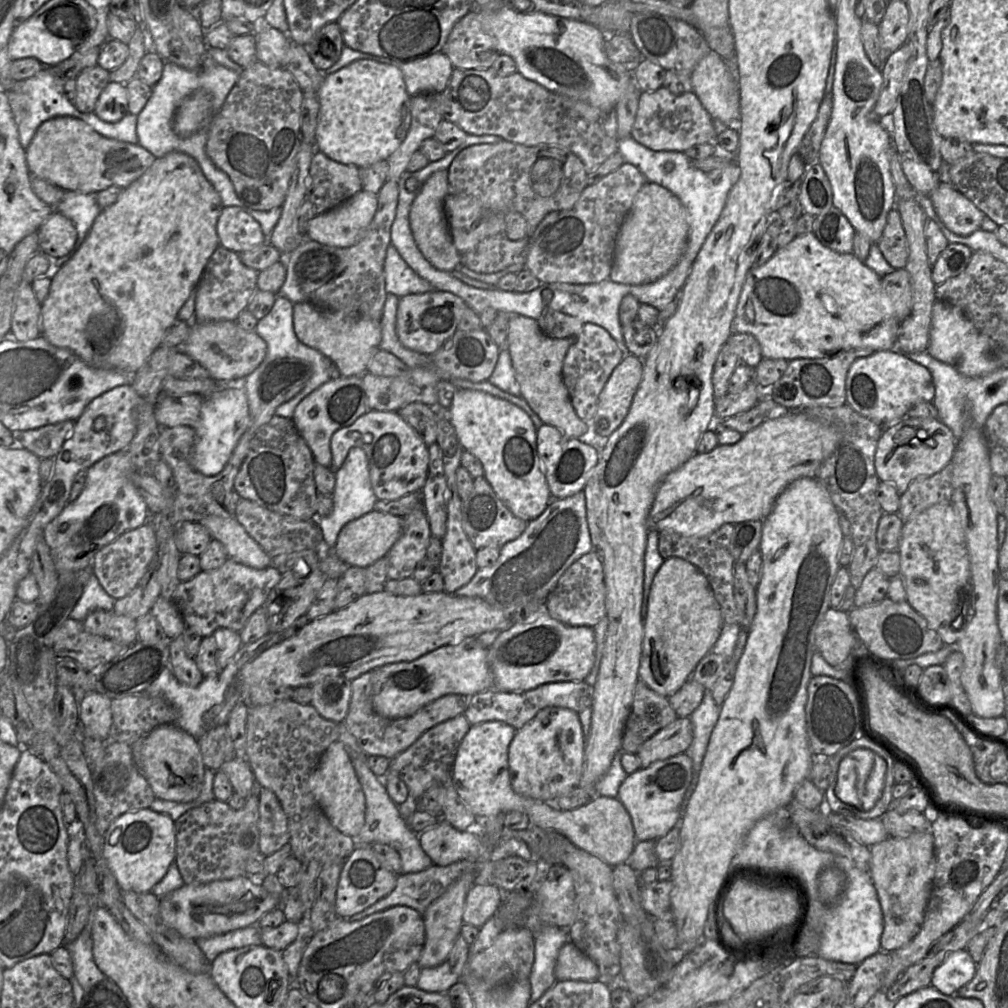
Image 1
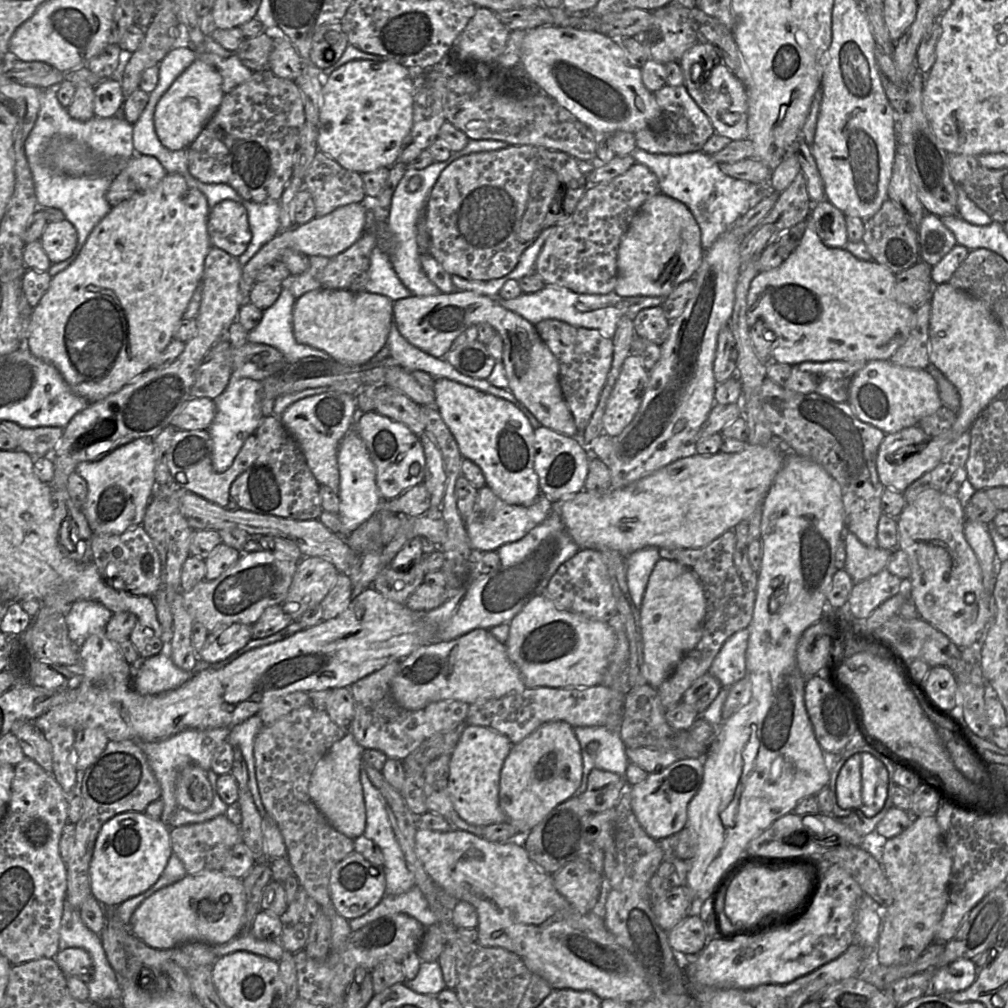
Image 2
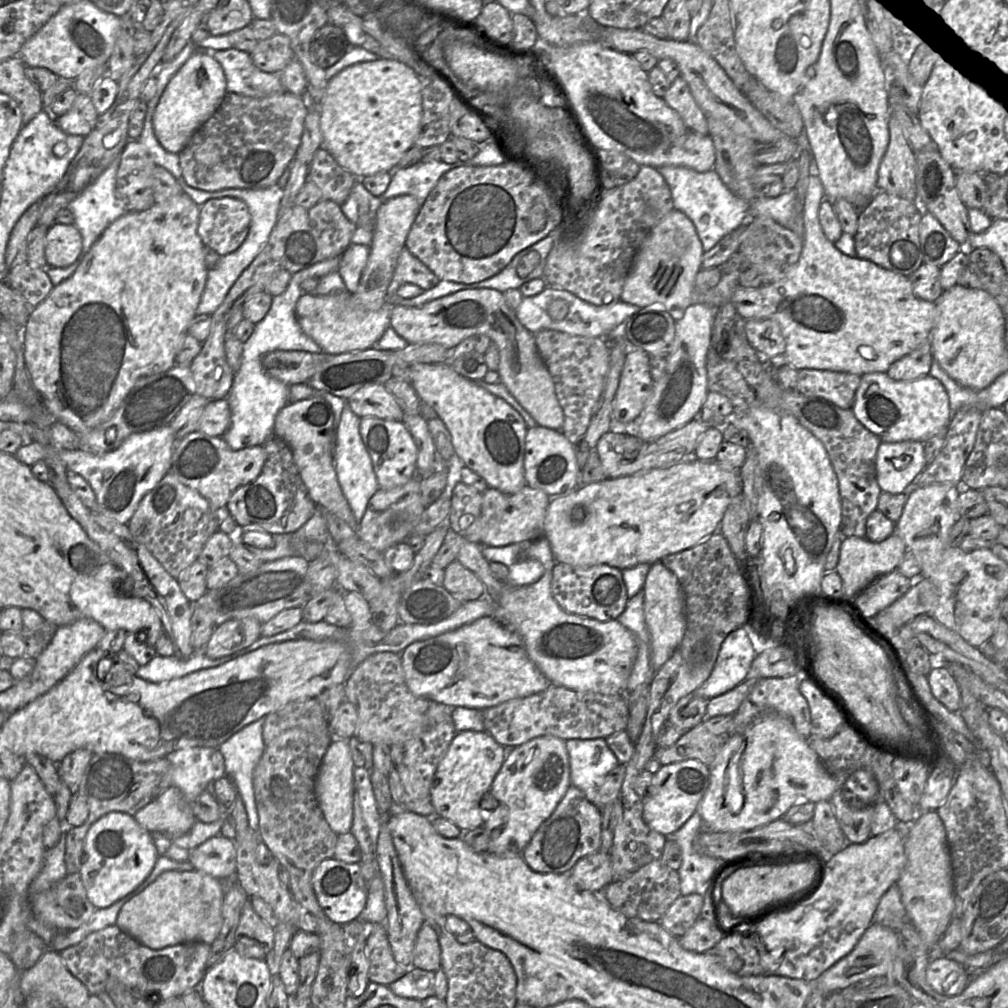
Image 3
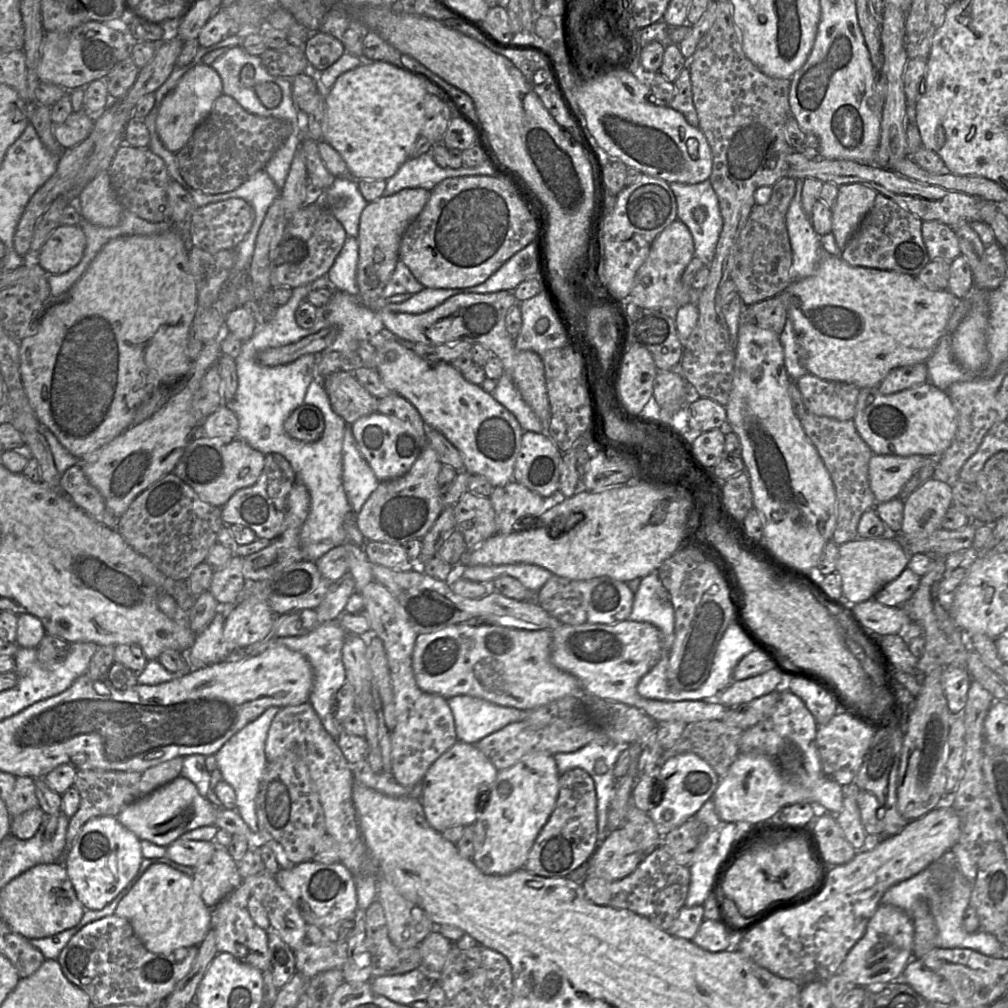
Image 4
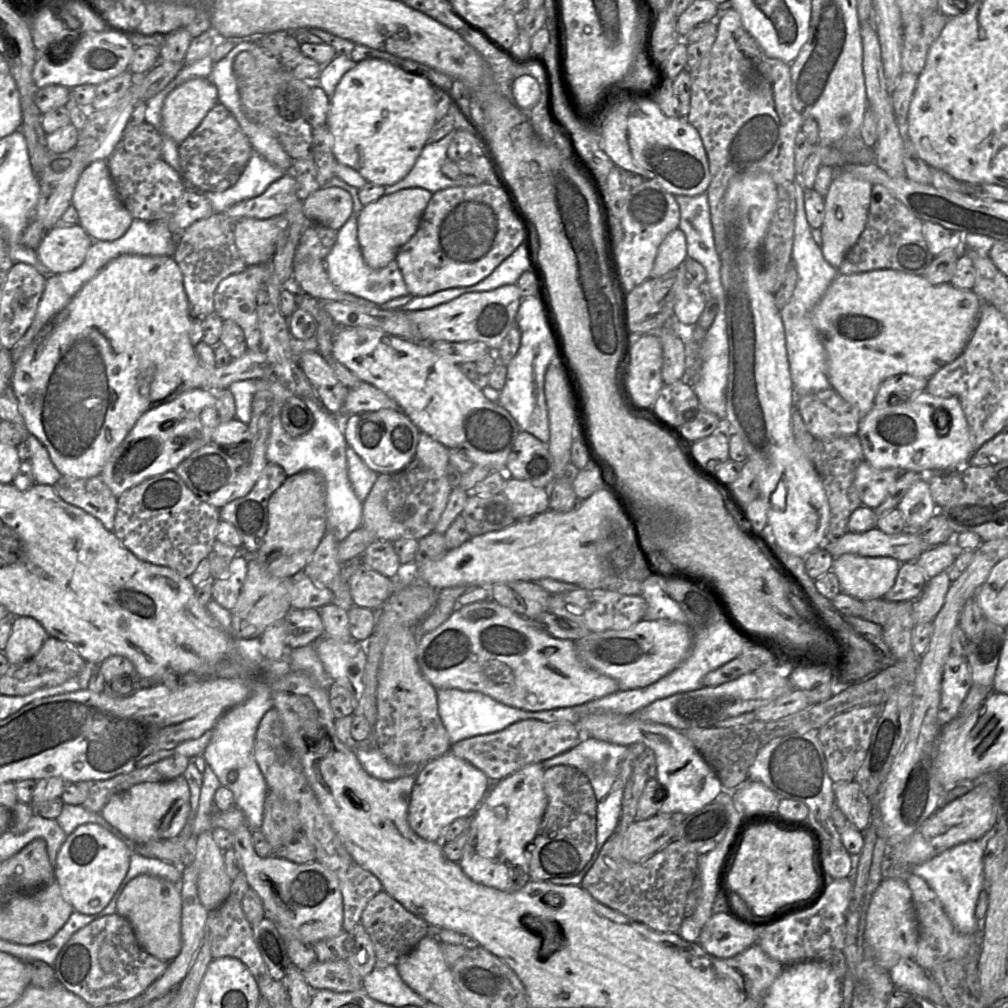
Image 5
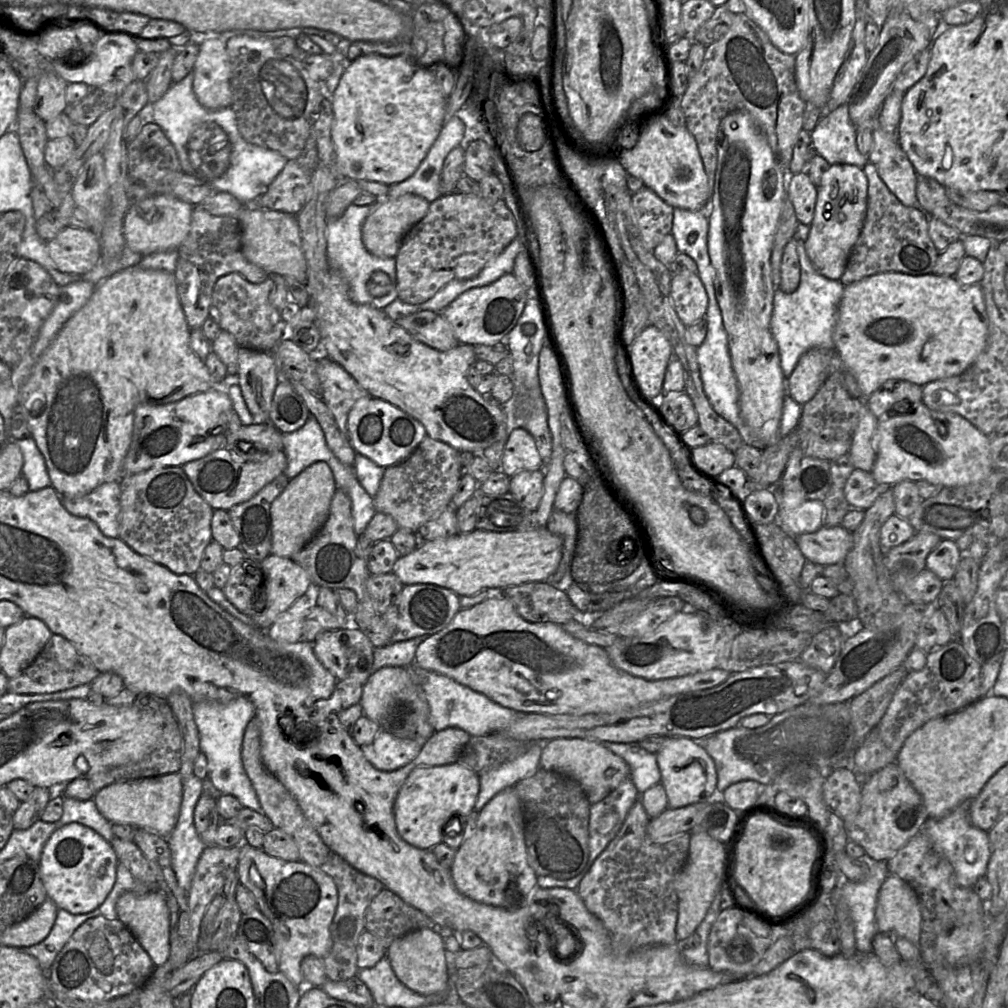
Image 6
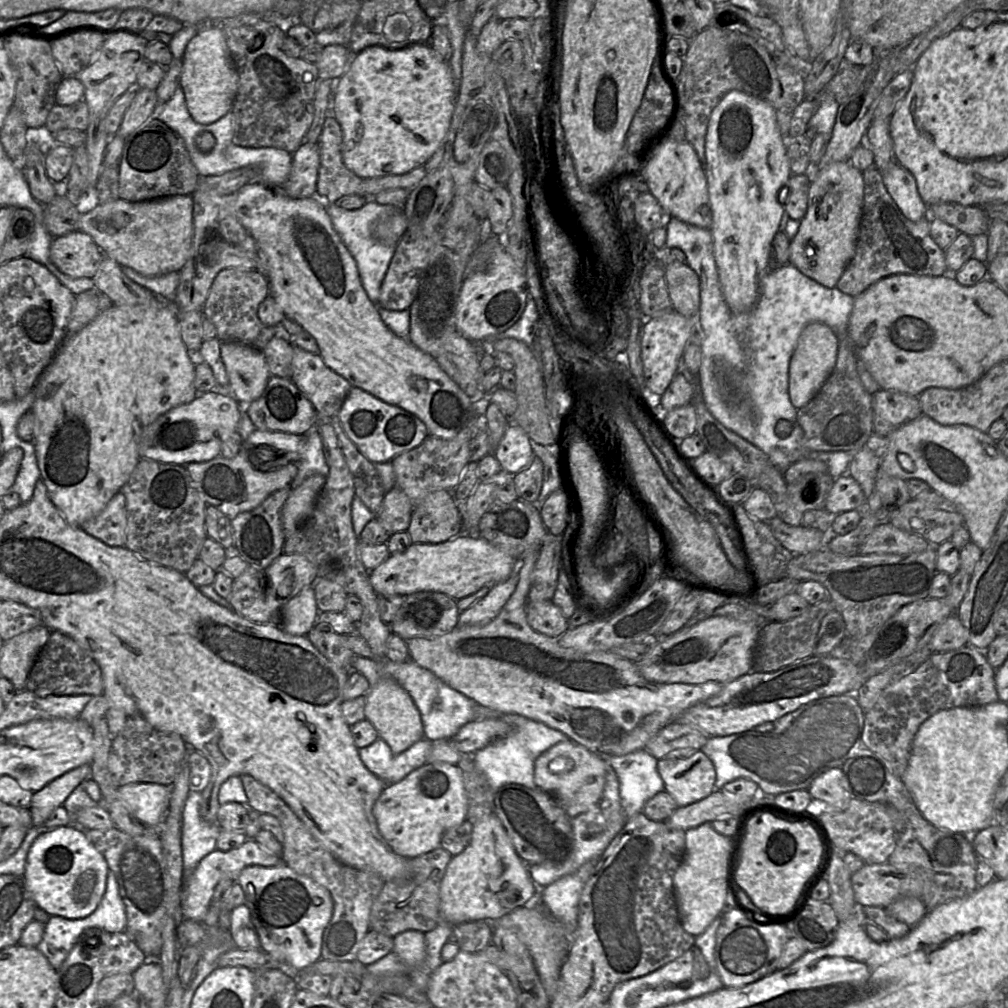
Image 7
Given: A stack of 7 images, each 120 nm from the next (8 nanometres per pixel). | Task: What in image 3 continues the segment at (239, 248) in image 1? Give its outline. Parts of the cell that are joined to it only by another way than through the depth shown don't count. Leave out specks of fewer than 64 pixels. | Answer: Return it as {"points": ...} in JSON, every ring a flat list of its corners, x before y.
{"points":[[232,197,209,199,200,206,197,233,206,248,224,256,244,242,250,223,244,201]]}

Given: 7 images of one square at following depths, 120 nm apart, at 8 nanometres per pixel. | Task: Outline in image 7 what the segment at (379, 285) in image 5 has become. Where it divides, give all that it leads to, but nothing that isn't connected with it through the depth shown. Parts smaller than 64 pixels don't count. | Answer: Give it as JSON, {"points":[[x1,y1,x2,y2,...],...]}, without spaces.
{"points":[[368,199,362,208,354,211,346,210,337,203,325,204,325,208,335,230,356,262,361,283,368,298,374,304,377,304,381,286,394,256,396,247,387,246,377,240,374,236,374,227,379,221,398,213,400,208,403,207,380,205,372,199]]}

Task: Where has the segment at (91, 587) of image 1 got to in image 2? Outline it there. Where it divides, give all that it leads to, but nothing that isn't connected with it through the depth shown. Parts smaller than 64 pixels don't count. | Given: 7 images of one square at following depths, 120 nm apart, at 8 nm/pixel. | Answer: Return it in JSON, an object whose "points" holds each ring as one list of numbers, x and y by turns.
{"points":[[78,600,65,615,69,638,81,647,88,636,105,629,112,612,92,600]]}

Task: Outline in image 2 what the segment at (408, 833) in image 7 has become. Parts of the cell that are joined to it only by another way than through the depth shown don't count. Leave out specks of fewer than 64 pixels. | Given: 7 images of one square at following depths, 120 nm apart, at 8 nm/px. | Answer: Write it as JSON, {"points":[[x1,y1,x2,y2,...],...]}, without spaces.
{"points":[[466,725,451,754,448,791,454,811,467,823,486,827,507,821,499,803,500,773,511,747,511,741,490,728]]}

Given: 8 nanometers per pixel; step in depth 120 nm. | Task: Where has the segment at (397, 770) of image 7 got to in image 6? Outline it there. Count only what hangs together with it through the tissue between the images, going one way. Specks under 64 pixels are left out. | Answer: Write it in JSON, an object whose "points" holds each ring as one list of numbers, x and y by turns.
{"points":[[380,731,375,740,360,747,365,759,377,770,392,772,412,762,420,753,423,742,395,738]]}

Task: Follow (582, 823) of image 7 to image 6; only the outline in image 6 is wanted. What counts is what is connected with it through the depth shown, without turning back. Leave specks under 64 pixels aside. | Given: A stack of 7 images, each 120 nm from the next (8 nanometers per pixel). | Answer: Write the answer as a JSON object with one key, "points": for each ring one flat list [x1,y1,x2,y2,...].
{"points":[[628,778,624,780,615,790,609,793,603,800,596,804,591,805,589,818,589,841,588,841,589,859,584,869,573,878,566,880,560,880,550,876,538,876,537,885,543,889,562,887,570,890,575,890,580,884,581,880,590,871,595,860,599,857,599,855,604,851,608,844,617,835,628,815,628,812,639,798,640,798,639,792,637,791,631,779]]}

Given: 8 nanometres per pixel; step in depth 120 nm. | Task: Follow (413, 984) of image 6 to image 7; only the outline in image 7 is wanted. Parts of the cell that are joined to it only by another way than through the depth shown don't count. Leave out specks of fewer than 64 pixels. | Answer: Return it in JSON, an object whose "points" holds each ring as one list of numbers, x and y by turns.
{"points":[[407,930,394,936,393,953,405,965,412,969,421,967,426,959,426,941,424,932]]}

